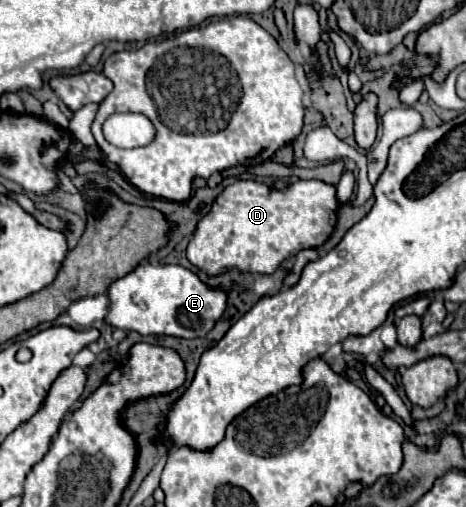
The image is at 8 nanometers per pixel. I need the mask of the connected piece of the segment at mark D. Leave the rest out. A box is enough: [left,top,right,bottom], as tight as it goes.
[187,179,337,275]

